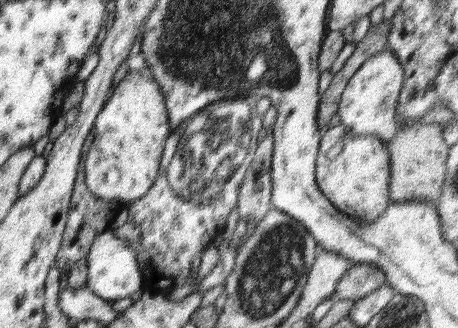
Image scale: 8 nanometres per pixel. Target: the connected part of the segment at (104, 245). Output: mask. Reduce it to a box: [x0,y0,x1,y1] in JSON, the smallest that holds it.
[85,230,145,303]

